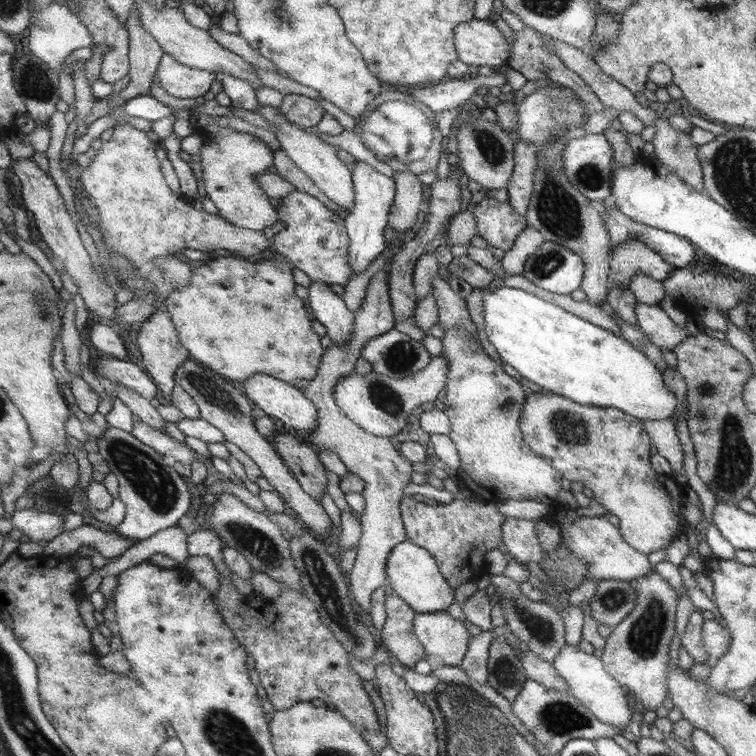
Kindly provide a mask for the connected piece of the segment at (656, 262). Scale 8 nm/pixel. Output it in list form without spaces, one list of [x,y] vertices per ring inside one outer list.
[[[635,239],[614,247],[612,261],[609,283],[616,289],[626,291],[631,284],[631,278],[638,274],[644,274],[656,281],[664,281],[671,276],[671,265],[653,248]]]

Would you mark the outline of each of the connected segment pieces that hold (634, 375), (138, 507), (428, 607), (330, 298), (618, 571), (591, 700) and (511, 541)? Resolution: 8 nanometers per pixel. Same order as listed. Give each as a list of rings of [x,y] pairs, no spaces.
[[[509,284],[492,292],[487,289],[482,289],[482,302],[488,341],[494,346],[500,359],[518,370],[526,380],[538,384],[547,392],[573,399],[574,402],[588,406],[616,407],[642,421],[670,419],[676,413],[677,396],[665,382],[665,376],[648,356],[638,351],[628,340],[579,315],[570,314],[557,303],[546,302],[528,291],[511,288]]]
[[[108,426],[101,437],[97,438],[100,456],[104,458],[119,482],[119,498],[128,511],[125,520],[114,526],[126,538],[139,541],[150,538],[156,532],[175,526],[190,508],[190,492],[182,475],[166,466],[164,455],[134,438],[132,433]]]
[[[410,540],[400,542],[392,549],[386,562],[386,574],[389,575],[388,584],[393,586],[394,594],[405,599],[417,612],[446,611],[446,608],[456,601],[455,590],[441,573],[437,559],[425,547]]]
[[[314,282],[307,288],[308,302],[314,318],[326,327],[326,335],[334,346],[345,346],[354,331],[355,312],[350,311],[342,297],[334,294],[328,284]]]
[[[605,516],[580,517],[572,524],[560,528],[560,538],[574,554],[588,563],[589,577],[596,580],[632,581],[651,572],[648,554],[634,550],[620,534],[620,528],[610,523]]]
[[[566,644],[558,652],[558,656],[554,658],[552,665],[568,684],[571,691],[570,694],[588,707],[601,722],[614,726],[617,730],[621,730],[621,733],[628,728],[630,718],[632,718],[632,710],[628,706],[628,698],[624,694],[624,688],[620,690],[620,683],[604,668],[600,658],[578,650],[573,645]]]
[[[508,520],[503,536],[503,550],[508,558],[517,558],[522,564],[529,562],[540,562],[544,556],[538,531],[536,531],[538,520],[512,521]]]

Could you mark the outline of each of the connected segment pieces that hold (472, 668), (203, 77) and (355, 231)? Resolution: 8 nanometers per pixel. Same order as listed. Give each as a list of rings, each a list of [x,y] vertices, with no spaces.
[[[482,631],[480,635],[471,635],[467,654],[461,662],[462,670],[470,679],[484,684],[488,678],[488,658],[490,645],[494,636],[490,631]]]
[[[166,53],[162,55],[156,75],[160,78],[160,86],[176,98],[204,96],[214,82],[214,73],[186,66]]]
[[[356,161],[352,175],[356,205],[345,218],[345,228],[350,238],[348,264],[353,270],[353,277],[368,270],[371,262],[387,247],[384,230],[389,226],[389,214],[396,201],[396,182],[393,178],[378,172],[373,166],[360,161]]]

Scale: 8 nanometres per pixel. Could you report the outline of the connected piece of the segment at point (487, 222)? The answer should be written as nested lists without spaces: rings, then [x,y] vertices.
[[[484,197],[473,206],[477,235],[488,245],[503,251],[513,249],[514,242],[526,230],[526,214],[517,214],[510,202]]]

